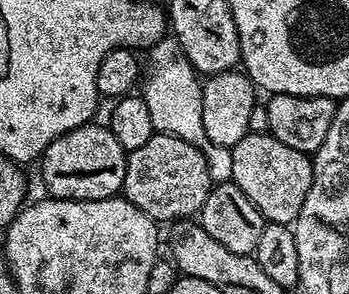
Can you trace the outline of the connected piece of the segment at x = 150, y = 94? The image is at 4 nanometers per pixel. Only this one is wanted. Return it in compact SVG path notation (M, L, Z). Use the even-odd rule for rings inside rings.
M161 36L148 47L148 50L149 66L147 62L147 73L143 78L143 86L145 82L143 97L147 104L147 109L151 111L151 124L154 131L158 134L179 136L183 140L187 140L187 144L195 144L200 148L207 160L207 172L209 173L210 183L216 184L230 181L233 176L231 172L231 156L233 155L233 151L227 146L211 144L211 140L207 140L207 132L203 132L203 92L201 91L203 82L197 71L193 69L193 65L186 60L185 54L181 50L181 45L172 36Z

